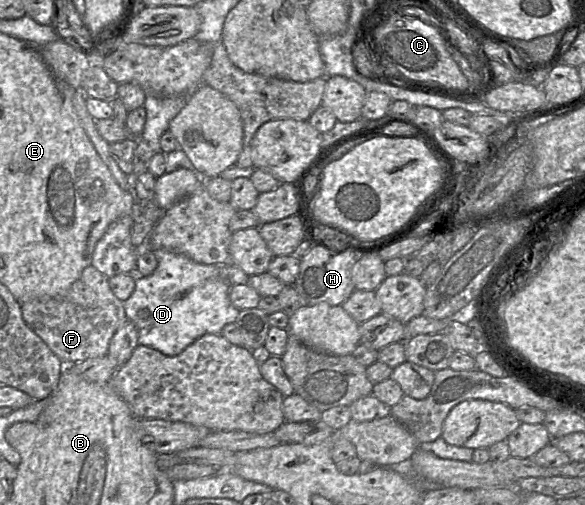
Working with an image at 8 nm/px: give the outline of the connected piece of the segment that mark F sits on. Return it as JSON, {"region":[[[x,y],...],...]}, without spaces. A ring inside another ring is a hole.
{"region":[[[90,265],[68,289],[21,304],[24,322],[65,366],[105,356],[114,333],[127,321],[123,302],[111,291],[108,279]]]}

